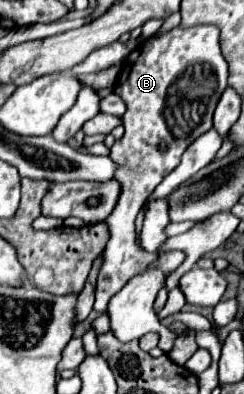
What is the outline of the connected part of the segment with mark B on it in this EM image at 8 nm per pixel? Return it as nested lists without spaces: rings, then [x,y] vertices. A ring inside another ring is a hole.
[[[195,25],[189,29],[175,27],[171,31],[153,35],[147,41],[139,43],[139,47],[133,53],[129,53],[129,57],[123,61],[123,69],[115,85],[115,93],[121,95],[127,103],[127,111],[123,115],[125,135],[119,141],[115,141],[109,153],[109,157],[117,165],[115,177],[121,181],[121,199],[117,201],[113,215],[109,215],[107,219],[111,237],[109,237],[109,245],[105,245],[105,251],[103,251],[105,263],[97,279],[95,305],[93,305],[95,311],[105,313],[111,297],[119,292],[132,277],[145,273],[147,267],[157,261],[155,253],[147,253],[135,243],[135,217],[143,201],[157,187],[157,183],[161,183],[161,179],[179,165],[179,159],[183,151],[189,147],[189,143],[193,143],[199,135],[203,135],[213,127],[213,111],[225,87],[227,87],[227,63],[219,49],[219,29],[213,25]]]

